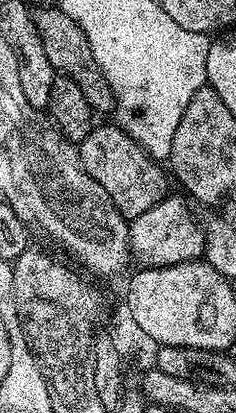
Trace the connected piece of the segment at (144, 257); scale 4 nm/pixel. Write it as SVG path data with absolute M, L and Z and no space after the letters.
M167 196L152 204L148 212L140 212L140 216L129 219L130 252L135 263L143 267L171 266L192 262L205 255L206 231L203 223L194 219L193 212L186 207L187 199L182 198Z

